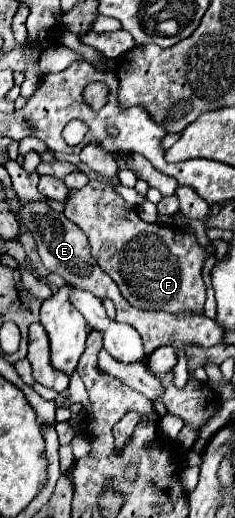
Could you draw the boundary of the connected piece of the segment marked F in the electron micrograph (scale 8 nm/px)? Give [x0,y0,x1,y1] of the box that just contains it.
[65,179,215,315]

